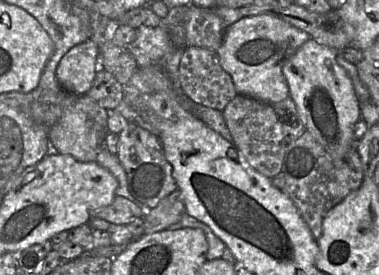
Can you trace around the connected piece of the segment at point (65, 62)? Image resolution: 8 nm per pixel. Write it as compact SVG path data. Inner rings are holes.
M88 40L72 47L59 61L56 78L68 92L87 94L98 71L98 46Z

